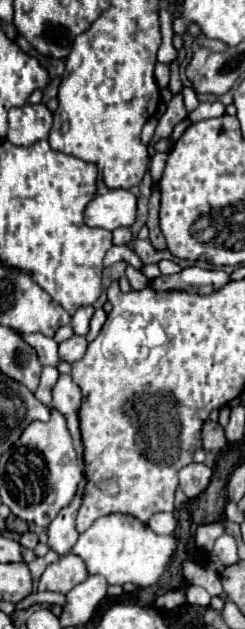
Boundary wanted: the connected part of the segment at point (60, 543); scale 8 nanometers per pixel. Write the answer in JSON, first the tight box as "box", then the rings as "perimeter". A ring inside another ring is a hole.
{"box":[48,483,82,557],"perimeter":[[[82,483],[78,487],[76,499],[68,507],[64,507],[48,527],[48,545],[60,557],[68,555],[70,549],[74,547],[74,543],[78,541],[78,531],[76,531],[76,525],[74,525],[74,519],[76,519],[76,513],[78,513],[80,493],[82,493]]]}

